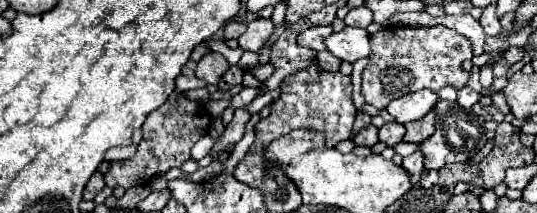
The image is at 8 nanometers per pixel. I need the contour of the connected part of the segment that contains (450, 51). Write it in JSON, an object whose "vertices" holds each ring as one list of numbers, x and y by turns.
{"vertices":[[392,26,372,34,370,44,370,62,362,72,362,96,378,110,386,108,390,100,410,92,424,88,438,92,444,86,454,86,460,90,468,82,468,74,460,66,464,60,470,60,474,56,470,40,446,26]]}

